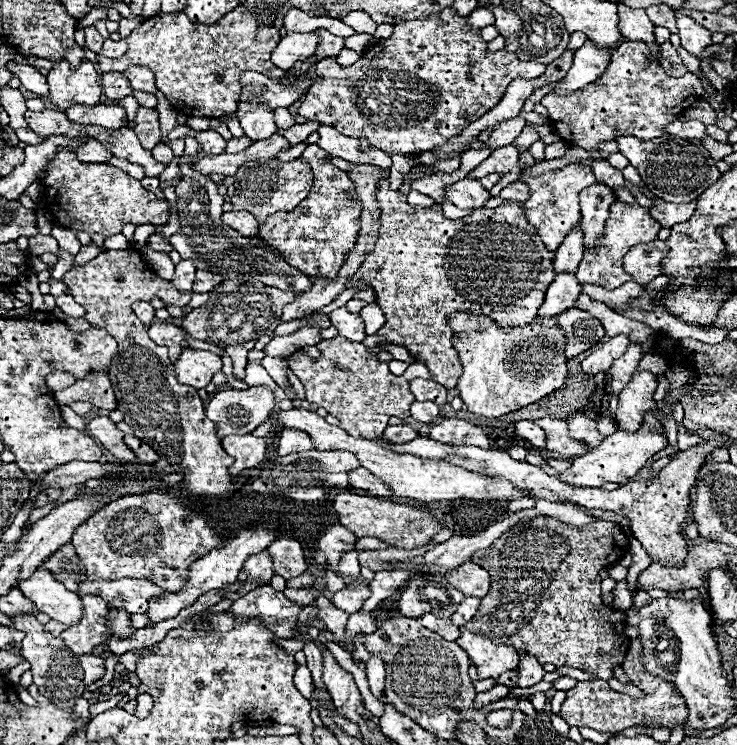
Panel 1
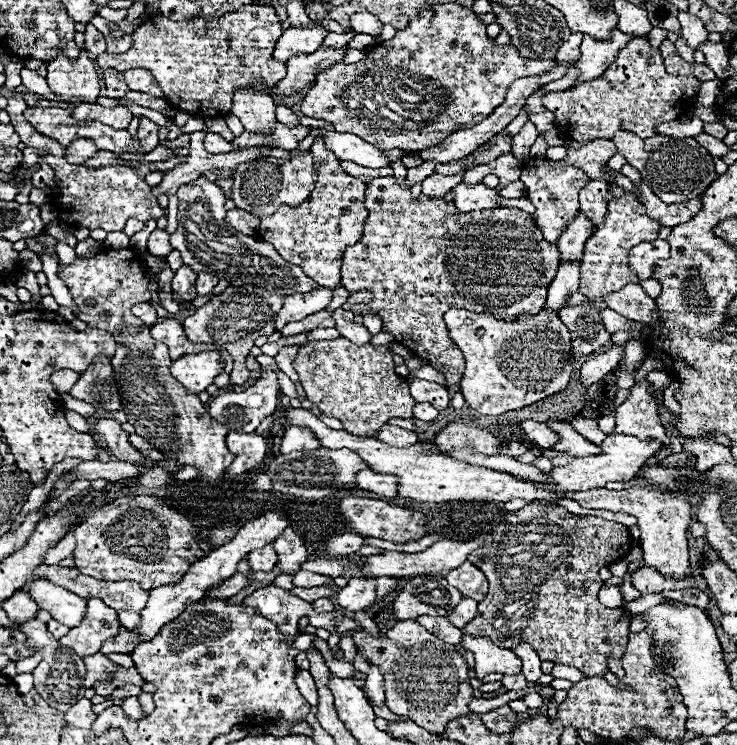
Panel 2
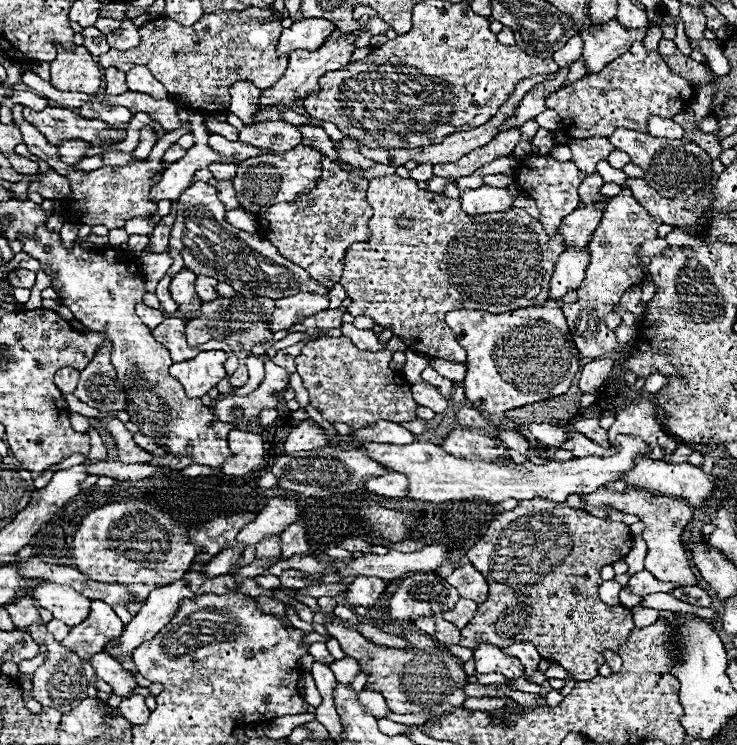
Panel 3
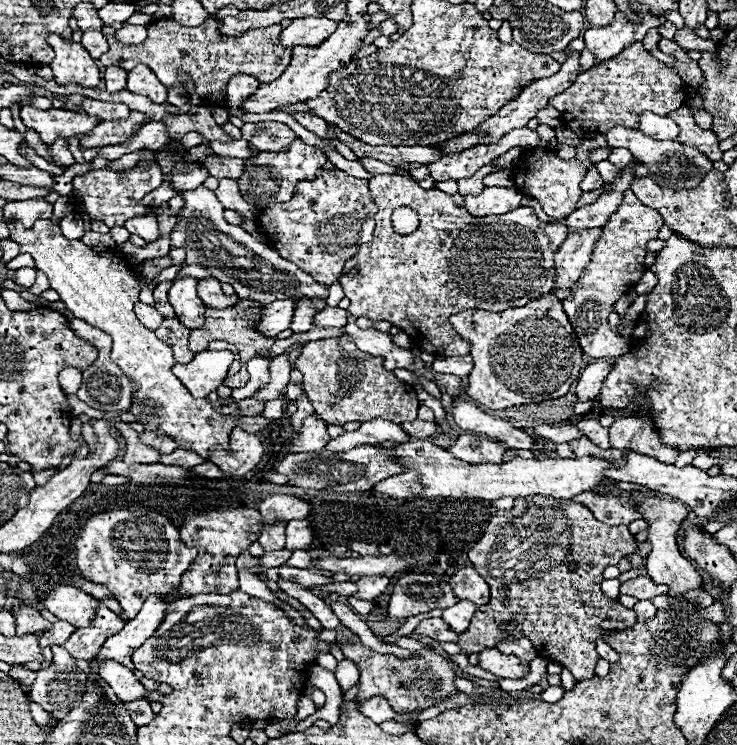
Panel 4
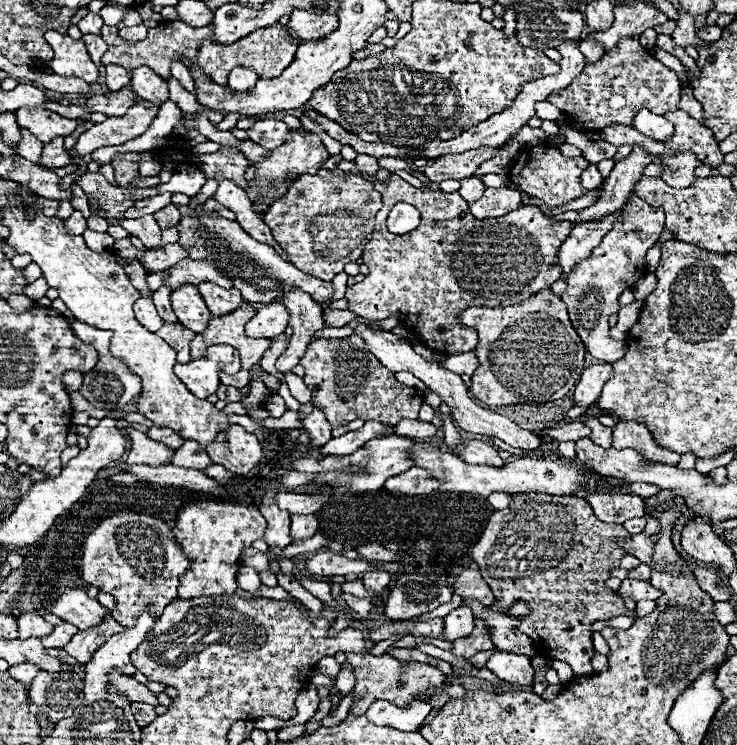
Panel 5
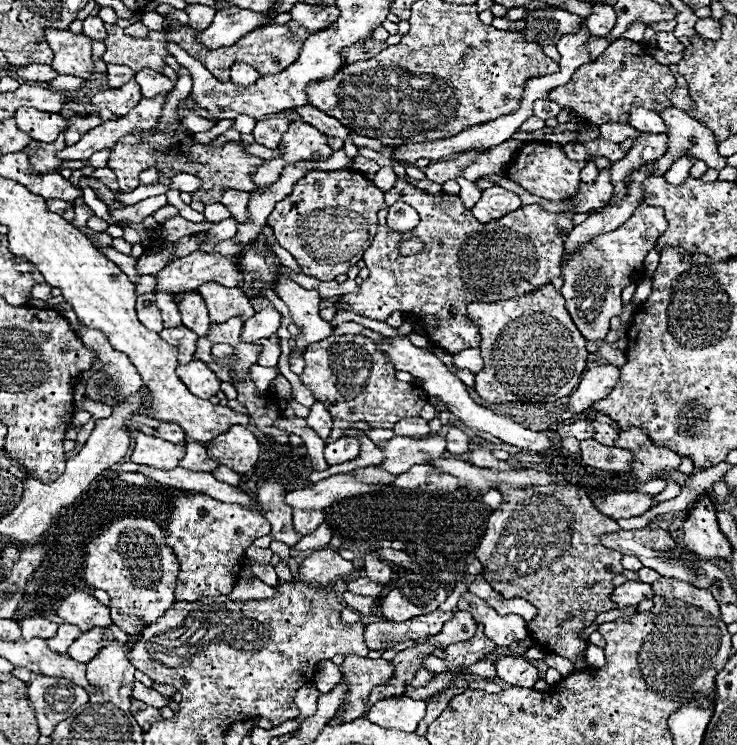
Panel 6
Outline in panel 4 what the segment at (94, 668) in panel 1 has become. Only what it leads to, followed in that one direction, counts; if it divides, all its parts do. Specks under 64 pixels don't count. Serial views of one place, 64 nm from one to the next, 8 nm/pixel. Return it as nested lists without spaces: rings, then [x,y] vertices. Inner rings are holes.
[[[104,660],[100,664],[98,674],[104,682],[108,682],[112,686],[112,690],[116,692],[116,696],[122,702],[130,702],[130,700],[136,700],[136,698],[146,698],[146,688],[136,680],[136,676],[128,668],[120,666],[118,662]]]

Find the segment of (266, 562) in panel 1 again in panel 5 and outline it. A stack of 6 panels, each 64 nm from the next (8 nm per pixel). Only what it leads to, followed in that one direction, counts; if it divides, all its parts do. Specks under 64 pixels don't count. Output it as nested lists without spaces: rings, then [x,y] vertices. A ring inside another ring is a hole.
[[[266,492],[266,496],[262,498],[262,504],[258,508],[264,514],[264,518],[268,520],[268,530],[264,534],[264,542],[268,546],[276,546],[276,548],[286,548],[288,544],[292,544],[290,516],[274,504],[274,492]]]

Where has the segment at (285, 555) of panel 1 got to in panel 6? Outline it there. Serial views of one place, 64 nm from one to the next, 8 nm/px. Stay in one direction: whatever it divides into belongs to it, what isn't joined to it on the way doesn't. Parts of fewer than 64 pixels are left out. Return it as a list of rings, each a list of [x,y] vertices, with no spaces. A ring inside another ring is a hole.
[[[294,510],[294,530],[302,536],[312,534],[320,524],[324,522],[324,512],[322,510]]]

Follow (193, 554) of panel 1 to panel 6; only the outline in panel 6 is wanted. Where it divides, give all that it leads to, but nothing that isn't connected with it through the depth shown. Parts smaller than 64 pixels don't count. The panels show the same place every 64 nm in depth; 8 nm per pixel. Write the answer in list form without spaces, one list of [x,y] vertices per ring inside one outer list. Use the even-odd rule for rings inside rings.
[[[116,518],[98,536],[94,536],[86,546],[86,582],[94,588],[106,590],[110,596],[112,622],[120,626],[126,634],[136,634],[144,622],[156,622],[168,606],[174,602],[176,576],[180,572],[180,560],[164,542],[164,530],[148,518]]]

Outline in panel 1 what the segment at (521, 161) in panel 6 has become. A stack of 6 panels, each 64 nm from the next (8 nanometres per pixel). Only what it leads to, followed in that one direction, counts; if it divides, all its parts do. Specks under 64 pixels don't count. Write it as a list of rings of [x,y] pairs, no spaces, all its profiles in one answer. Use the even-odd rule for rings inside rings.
[[[568,164],[566,168],[550,170],[538,178],[530,178],[530,180],[526,180],[526,184],[530,186],[532,196],[524,202],[524,214],[526,214],[528,222],[542,236],[542,242],[546,244],[546,248],[554,252],[554,250],[558,250],[560,242],[564,242],[564,234],[568,234],[568,230],[574,230],[582,220],[578,194],[584,188],[588,188],[592,184],[600,184],[600,182],[594,178],[590,166]]]

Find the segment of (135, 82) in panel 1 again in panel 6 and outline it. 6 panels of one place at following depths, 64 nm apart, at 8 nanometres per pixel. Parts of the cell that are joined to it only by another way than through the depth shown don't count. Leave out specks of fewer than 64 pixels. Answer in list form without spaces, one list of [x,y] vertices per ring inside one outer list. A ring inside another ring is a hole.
[[[140,70],[136,72],[134,80],[140,84],[140,92],[144,98],[154,98],[156,94],[170,94],[174,88],[172,80],[166,78],[164,74],[158,74],[156,70]]]

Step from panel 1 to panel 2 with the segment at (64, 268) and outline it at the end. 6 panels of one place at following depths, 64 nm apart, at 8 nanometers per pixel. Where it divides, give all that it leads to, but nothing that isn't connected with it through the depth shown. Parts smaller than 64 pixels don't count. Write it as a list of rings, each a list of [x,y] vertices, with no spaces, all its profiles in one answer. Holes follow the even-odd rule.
[[[58,242],[58,244],[56,244],[56,254],[58,254],[58,258],[60,258],[60,268],[58,268],[58,272],[62,272],[66,266],[70,266],[70,264],[74,262],[74,258],[76,258],[74,250],[72,250],[68,244],[64,244],[64,242]]]

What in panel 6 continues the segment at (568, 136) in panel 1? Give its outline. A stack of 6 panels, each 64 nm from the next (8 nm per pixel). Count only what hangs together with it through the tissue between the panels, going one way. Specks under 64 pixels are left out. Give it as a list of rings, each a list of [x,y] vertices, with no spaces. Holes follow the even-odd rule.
[[[626,38],[612,42],[608,50],[608,66],[614,78],[606,78],[606,52],[604,52],[598,60],[580,66],[580,70],[574,72],[574,76],[570,78],[566,86],[554,88],[550,92],[550,100],[560,104],[562,108],[572,108],[576,116],[596,126],[602,126],[604,122],[628,124],[628,114],[636,106],[644,106],[654,112],[660,112],[672,106],[668,92],[676,86],[674,74],[670,72],[668,66],[648,56],[638,42],[632,42]]]

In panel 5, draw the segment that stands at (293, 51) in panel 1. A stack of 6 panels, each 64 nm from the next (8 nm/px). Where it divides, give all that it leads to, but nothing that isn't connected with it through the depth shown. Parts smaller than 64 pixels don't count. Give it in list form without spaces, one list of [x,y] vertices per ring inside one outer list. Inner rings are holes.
[[[294,10],[288,22],[288,36],[298,42],[316,42],[330,34],[338,26],[338,16],[334,14],[312,14],[304,10]]]

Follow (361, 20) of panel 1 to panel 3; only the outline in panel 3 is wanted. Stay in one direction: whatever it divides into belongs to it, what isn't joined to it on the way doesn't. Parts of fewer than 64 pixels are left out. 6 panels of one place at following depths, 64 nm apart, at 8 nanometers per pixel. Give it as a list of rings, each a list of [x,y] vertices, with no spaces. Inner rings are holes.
[[[368,16],[364,22],[360,22],[362,24],[362,30],[364,32],[370,32],[372,36],[378,36],[378,34],[384,34],[390,26],[384,22],[384,20],[380,20],[380,18],[376,18],[376,16]]]

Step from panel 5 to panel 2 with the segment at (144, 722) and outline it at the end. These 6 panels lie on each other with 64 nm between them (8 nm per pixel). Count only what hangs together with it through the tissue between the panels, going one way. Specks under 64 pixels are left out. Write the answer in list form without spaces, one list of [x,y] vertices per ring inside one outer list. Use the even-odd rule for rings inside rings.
[[[136,696],[127,697],[126,700],[122,702],[122,710],[124,710],[130,718],[134,718],[134,720],[144,718],[144,714],[142,714],[142,710],[140,710],[140,702],[138,702]]]

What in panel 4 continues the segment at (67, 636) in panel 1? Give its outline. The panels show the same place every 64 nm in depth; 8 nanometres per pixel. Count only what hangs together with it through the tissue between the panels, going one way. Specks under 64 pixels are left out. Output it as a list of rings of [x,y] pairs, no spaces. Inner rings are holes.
[[[98,602],[96,608],[96,616],[92,618],[92,622],[86,628],[76,628],[76,632],[68,638],[68,642],[64,642],[62,646],[76,658],[76,660],[92,660],[102,642],[120,632],[124,628],[124,620],[118,618],[110,608],[104,606],[104,602]]]

